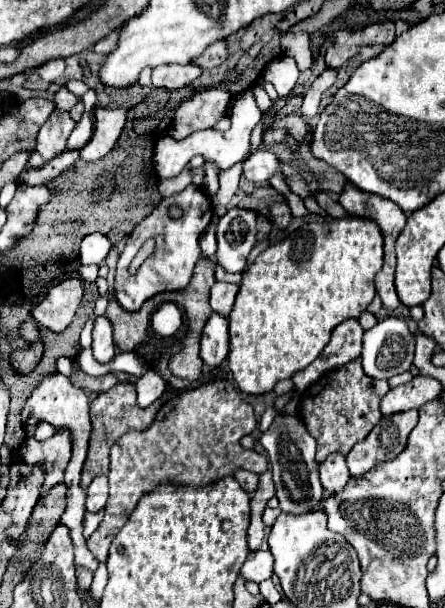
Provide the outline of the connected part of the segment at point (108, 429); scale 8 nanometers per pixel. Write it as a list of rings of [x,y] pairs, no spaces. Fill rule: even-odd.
[[[119,382],[117,386],[113,386],[109,392],[99,394],[93,402],[91,402],[91,422],[93,422],[93,434],[89,440],[89,454],[83,466],[83,476],[81,476],[81,486],[87,488],[89,482],[99,476],[99,474],[107,474],[107,466],[109,466],[109,448],[113,446],[113,442],[125,434],[129,428],[147,428],[157,410],[161,408],[161,400],[153,402],[149,408],[141,408],[137,404],[137,392],[135,392],[135,384],[133,382]]]

